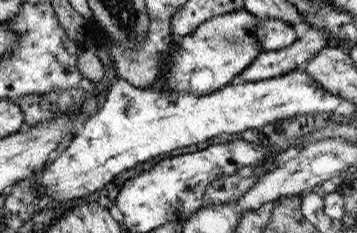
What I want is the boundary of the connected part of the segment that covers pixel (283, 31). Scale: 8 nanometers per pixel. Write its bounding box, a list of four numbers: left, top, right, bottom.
[257,17,298,51]

